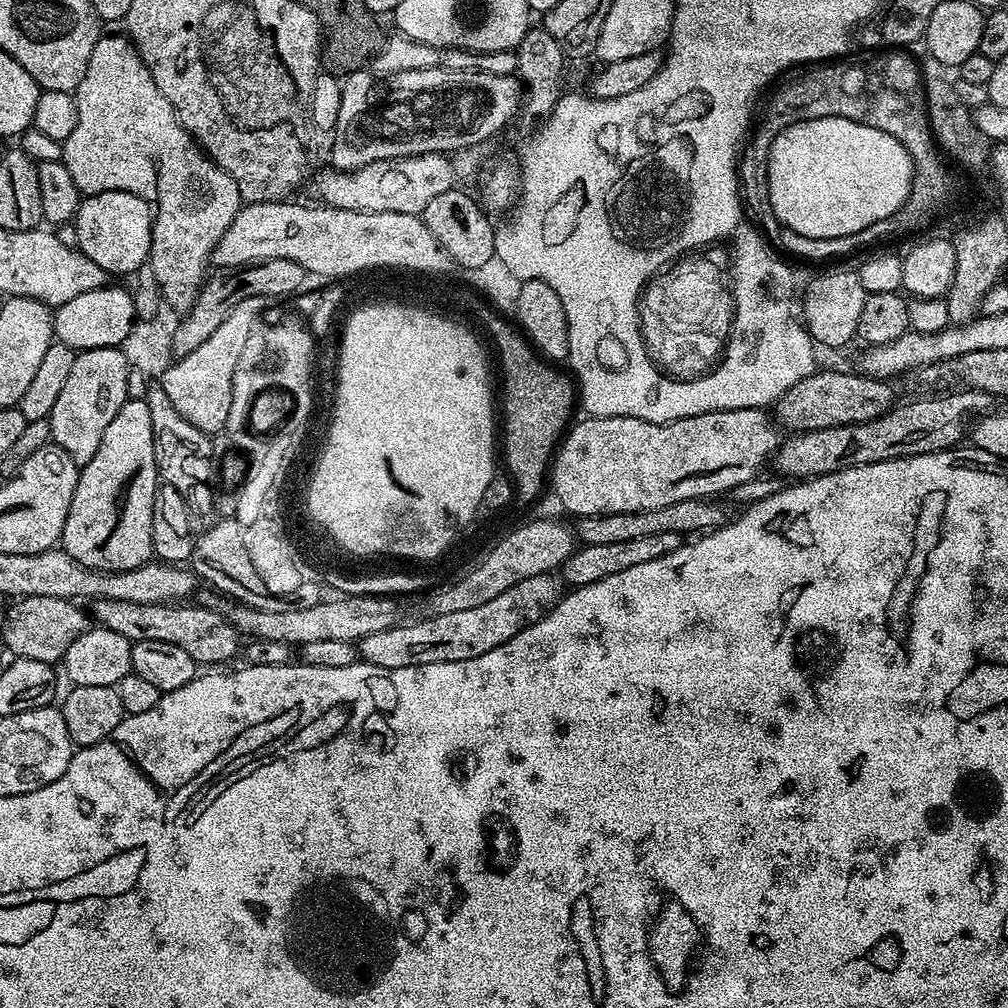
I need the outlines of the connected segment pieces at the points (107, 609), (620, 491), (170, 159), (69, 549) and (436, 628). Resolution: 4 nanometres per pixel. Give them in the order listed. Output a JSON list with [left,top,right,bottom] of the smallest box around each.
[[90,598,242,666],[550,408,782,518],[62,35,242,314],[60,400,158,572],[358,572,562,668]]

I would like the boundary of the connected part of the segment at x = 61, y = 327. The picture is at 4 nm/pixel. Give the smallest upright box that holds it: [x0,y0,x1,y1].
[52,286,138,350]

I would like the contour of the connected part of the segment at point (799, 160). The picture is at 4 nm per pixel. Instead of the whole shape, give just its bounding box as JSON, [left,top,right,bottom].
[769,116,914,240]

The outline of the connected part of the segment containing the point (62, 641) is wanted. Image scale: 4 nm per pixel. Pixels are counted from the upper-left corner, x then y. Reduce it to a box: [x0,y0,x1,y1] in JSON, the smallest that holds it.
[4,596,90,665]

